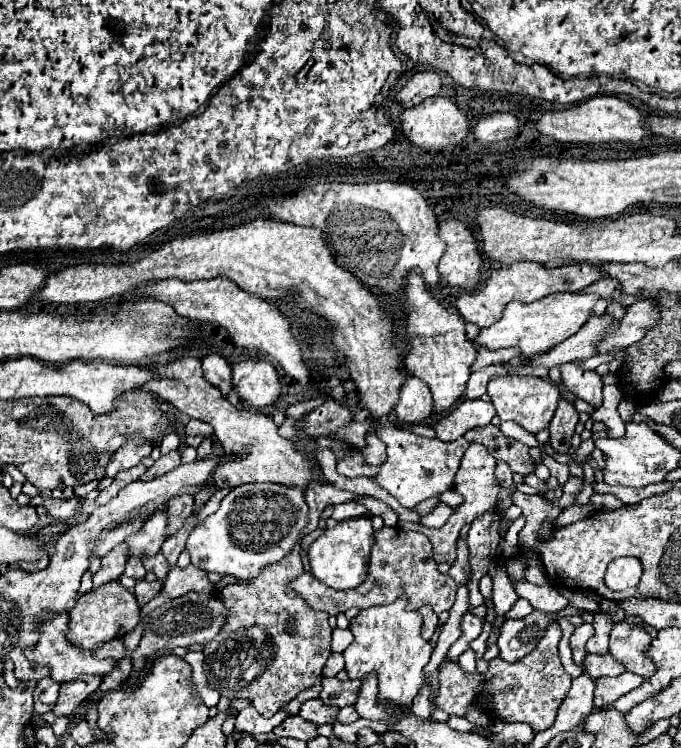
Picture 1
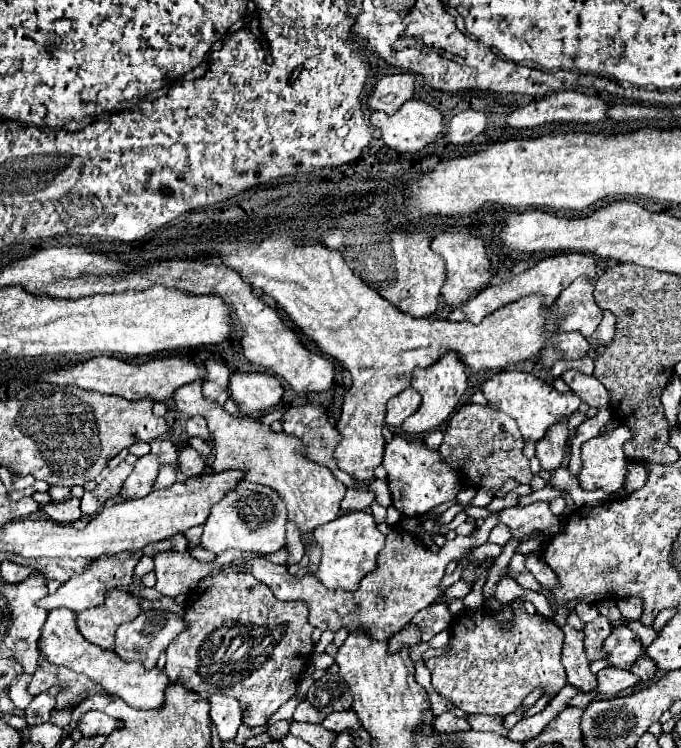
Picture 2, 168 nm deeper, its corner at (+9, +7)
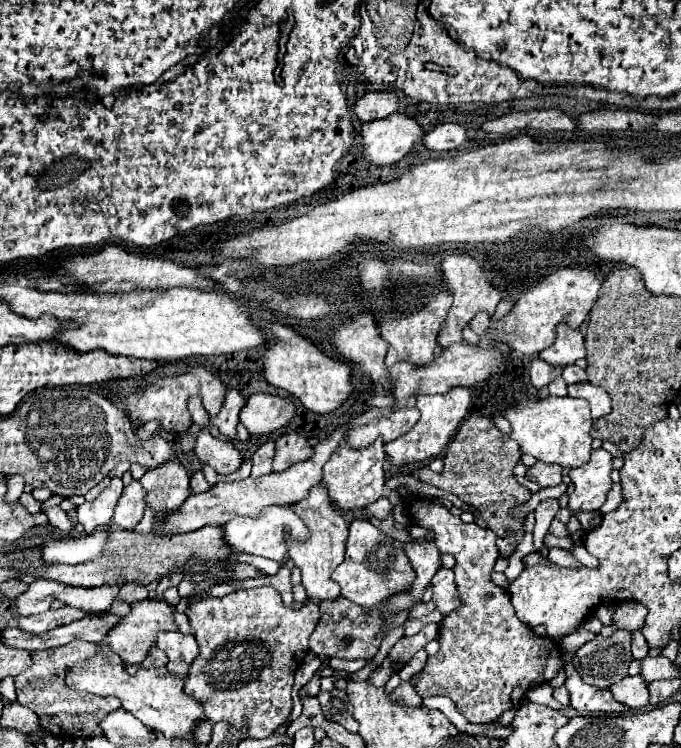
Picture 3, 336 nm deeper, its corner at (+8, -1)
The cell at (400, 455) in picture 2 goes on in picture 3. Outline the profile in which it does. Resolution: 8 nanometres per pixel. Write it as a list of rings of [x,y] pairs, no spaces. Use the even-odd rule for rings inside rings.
[[[420,495],[402,499],[408,517],[416,525],[430,527],[436,533],[436,547],[442,555],[450,553],[456,559],[454,575],[462,609],[448,613],[438,631],[440,651],[428,657],[428,663],[418,681],[412,679],[420,697],[446,695],[470,723],[492,723],[498,715],[512,709],[512,691],[516,687],[528,691],[554,679],[562,669],[562,653],[558,643],[548,637],[538,637],[526,623],[522,623],[510,603],[506,589],[492,583],[490,573],[494,569],[498,547],[496,535],[490,529],[482,529],[476,523],[462,523],[436,499]]]

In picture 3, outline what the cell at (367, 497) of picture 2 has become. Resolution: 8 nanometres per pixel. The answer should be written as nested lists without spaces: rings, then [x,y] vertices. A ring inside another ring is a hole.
[[[382,497],[382,499],[378,499],[376,503],[370,503],[368,507],[364,507],[364,511],[366,511],[366,515],[368,517],[378,517],[378,519],[384,519],[386,515],[388,515],[388,511],[390,511],[390,501],[386,499],[386,497]]]

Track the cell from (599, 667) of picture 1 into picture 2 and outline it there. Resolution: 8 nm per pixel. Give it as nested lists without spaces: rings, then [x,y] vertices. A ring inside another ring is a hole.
[[[627,625],[615,627],[611,637],[603,643],[603,649],[609,653],[607,659],[619,669],[631,669],[635,665],[635,659],[645,653],[639,637]]]

